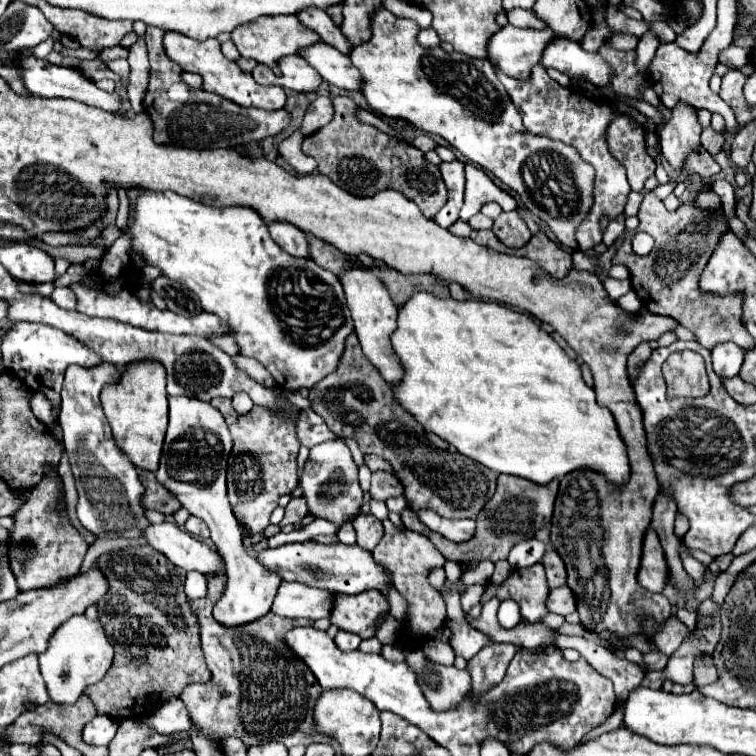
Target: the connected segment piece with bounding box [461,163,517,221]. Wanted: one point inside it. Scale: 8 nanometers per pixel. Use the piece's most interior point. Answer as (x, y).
(479, 190)

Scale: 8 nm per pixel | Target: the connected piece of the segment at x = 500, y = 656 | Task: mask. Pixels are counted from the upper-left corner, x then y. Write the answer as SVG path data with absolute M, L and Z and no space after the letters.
M493 643L483 647L469 663L467 671L473 677L473 693L479 699L485 691L493 689L501 683L505 677L507 665L513 659L513 655L519 651L519 647L509 643Z

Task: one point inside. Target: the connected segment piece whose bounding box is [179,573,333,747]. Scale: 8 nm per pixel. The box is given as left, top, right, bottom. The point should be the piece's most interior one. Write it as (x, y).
(257, 693)

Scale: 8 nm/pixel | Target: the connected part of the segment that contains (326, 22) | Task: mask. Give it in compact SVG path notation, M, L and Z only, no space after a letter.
M313 7L313 9L303 9L301 13L297 13L297 19L299 19L305 27L309 27L311 31L315 31L325 43L329 43L329 45L333 45L335 49L339 49L341 53L349 55L351 45L345 41L341 29L331 21L331 17L329 17L325 11L321 11L321 9L317 9L317 7Z

